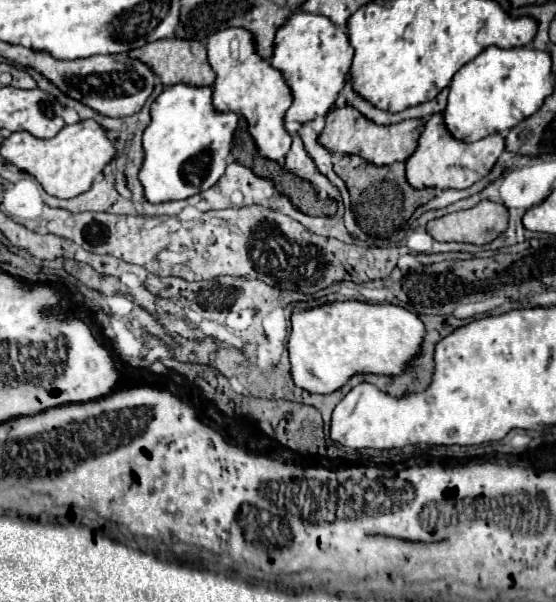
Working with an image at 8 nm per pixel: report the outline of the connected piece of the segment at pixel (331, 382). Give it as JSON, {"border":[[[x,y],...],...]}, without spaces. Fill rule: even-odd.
{"border":[[[328,302],[308,310],[294,310],[290,320],[290,374],[298,388],[314,394],[330,394],[358,372],[402,374],[406,364],[418,354],[424,338],[422,320],[414,312],[394,304]]]}

